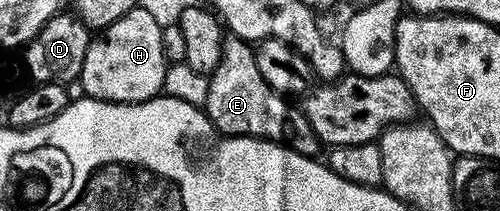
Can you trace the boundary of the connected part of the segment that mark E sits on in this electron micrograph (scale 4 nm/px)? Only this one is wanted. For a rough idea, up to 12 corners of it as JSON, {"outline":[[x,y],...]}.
{"outline":[[229,34],[202,108],[222,135],[319,156],[303,110]]}

